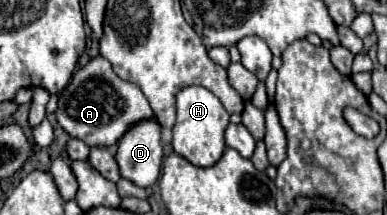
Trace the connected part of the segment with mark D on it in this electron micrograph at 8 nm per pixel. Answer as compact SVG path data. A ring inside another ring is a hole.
M156 117L134 123L118 141L120 175L138 187L152 187L162 165L162 127Z

